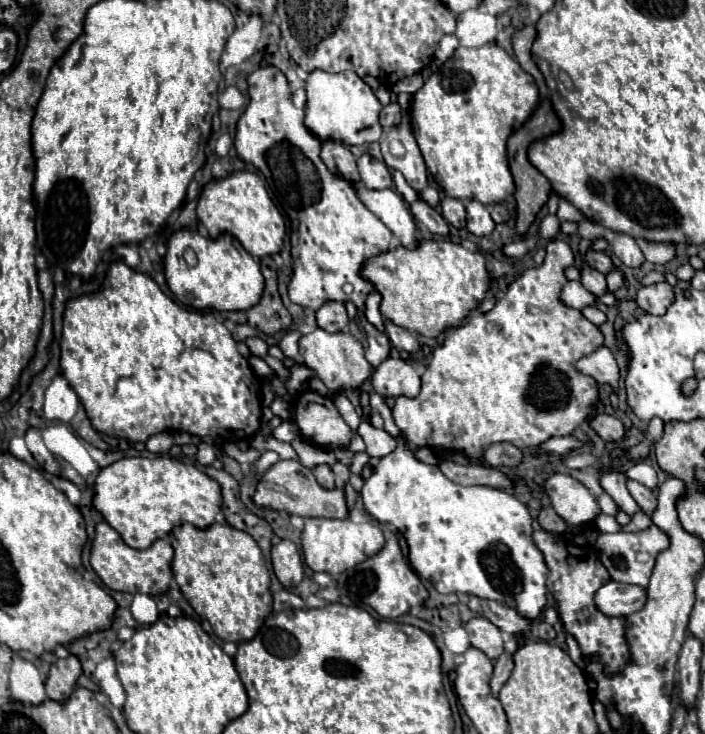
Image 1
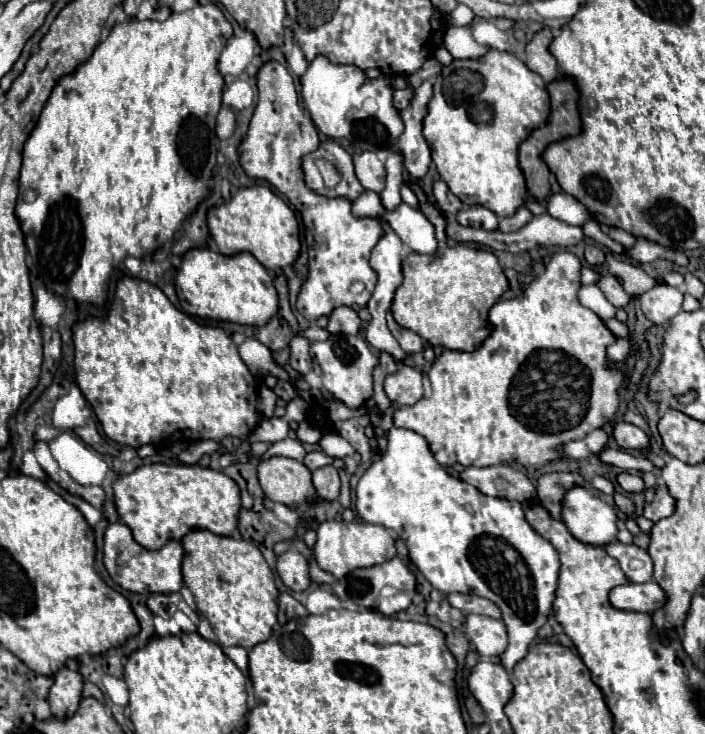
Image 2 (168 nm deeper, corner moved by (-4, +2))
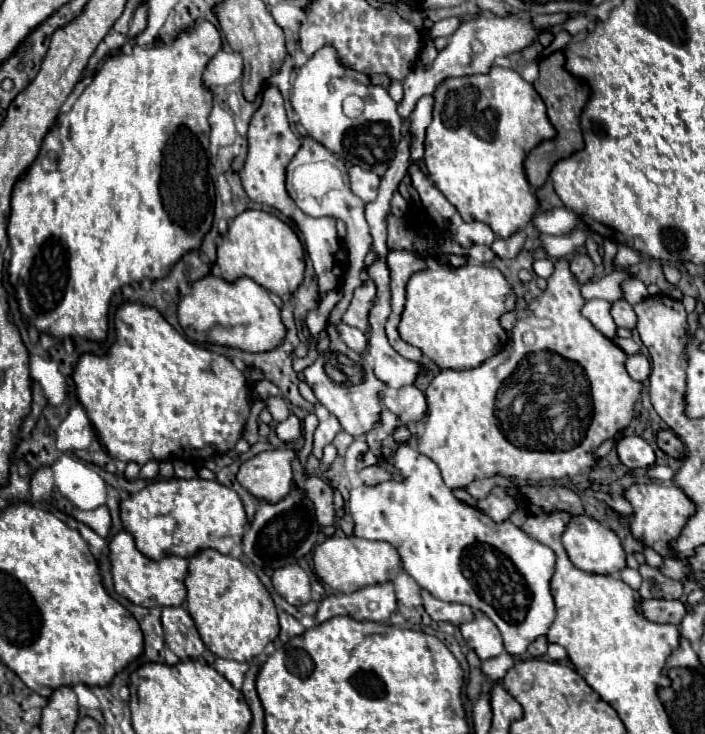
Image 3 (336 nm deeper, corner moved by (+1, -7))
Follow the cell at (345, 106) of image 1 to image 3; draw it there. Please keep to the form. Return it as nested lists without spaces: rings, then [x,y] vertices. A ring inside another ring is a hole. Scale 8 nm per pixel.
[[[325,46],[317,50],[307,64],[297,72],[293,90],[291,90],[291,104],[297,116],[301,116],[301,126],[307,134],[329,148],[337,158],[349,160],[351,164],[359,164],[379,176],[387,170],[387,164],[395,158],[395,148],[401,140],[401,116],[395,112],[397,104],[391,100],[383,86],[373,86],[367,76],[347,70],[339,64],[335,50]],[[357,94],[365,100],[365,110],[359,118],[347,118],[341,110],[341,102],[349,96]],[[303,104],[303,106],[297,106]]]

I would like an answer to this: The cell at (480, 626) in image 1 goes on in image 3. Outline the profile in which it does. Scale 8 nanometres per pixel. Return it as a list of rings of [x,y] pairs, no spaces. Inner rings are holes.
[[[475,612],[475,620],[463,624],[461,634],[463,634],[463,640],[467,642],[467,646],[471,650],[475,650],[481,660],[495,658],[505,650],[501,632],[483,612]]]

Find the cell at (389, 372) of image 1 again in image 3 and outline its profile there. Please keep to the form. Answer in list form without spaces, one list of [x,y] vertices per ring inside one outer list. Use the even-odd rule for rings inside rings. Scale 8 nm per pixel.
[[[409,384],[397,390],[395,396],[385,396],[383,404],[401,420],[401,422],[417,422],[427,412],[427,402],[423,398],[423,392]]]

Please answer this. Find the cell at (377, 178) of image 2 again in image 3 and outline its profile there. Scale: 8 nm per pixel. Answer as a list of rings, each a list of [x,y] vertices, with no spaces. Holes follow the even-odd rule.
[[[351,166],[349,168],[349,180],[351,180],[351,190],[363,200],[371,202],[377,196],[379,188],[379,176],[375,172],[363,170],[361,166]]]

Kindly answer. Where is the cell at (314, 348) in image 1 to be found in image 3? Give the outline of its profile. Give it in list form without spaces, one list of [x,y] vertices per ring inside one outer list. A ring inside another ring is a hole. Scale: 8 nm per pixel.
[[[349,350],[349,356],[339,352],[319,354],[317,360],[303,370],[303,376],[305,382],[313,388],[317,400],[337,416],[345,432],[349,432],[351,436],[361,436],[377,426],[379,412],[383,408],[377,394],[387,386],[375,376],[373,368],[357,352]]]

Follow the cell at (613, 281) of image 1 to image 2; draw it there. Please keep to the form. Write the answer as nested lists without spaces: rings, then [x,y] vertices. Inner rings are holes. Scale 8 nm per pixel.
[[[610,253],[606,257],[608,271],[622,283],[624,291],[630,295],[642,295],[644,291],[652,289],[656,285],[656,279],[650,277],[646,271],[642,271],[638,265],[626,263],[626,261],[616,261]]]

